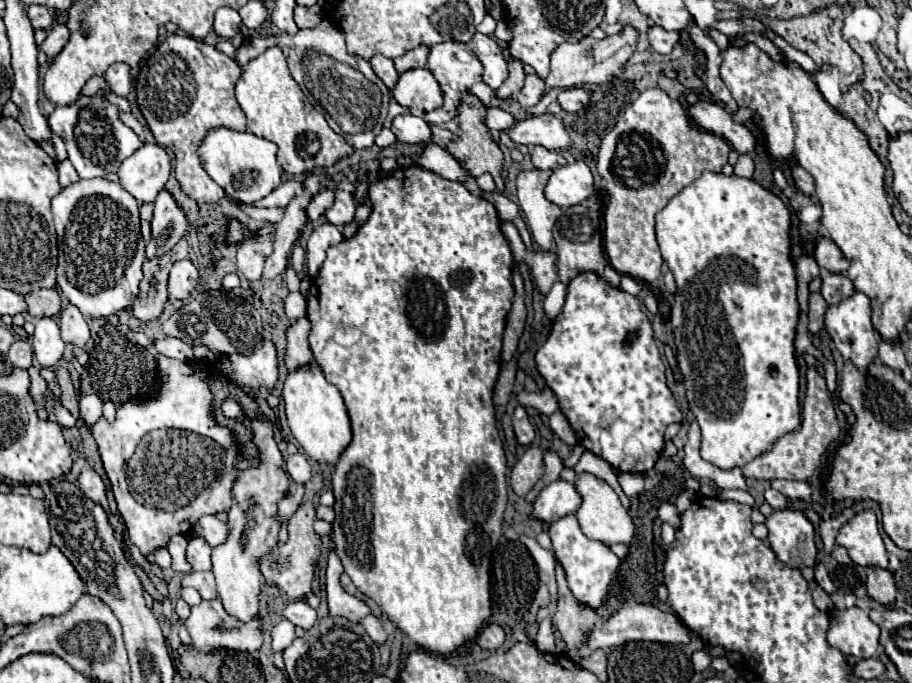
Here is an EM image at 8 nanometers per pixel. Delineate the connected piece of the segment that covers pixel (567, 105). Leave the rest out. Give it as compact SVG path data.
M571 87L571 89L563 89L563 91L559 93L557 101L559 101L559 105L561 105L565 111L577 113L577 111L581 111L583 107L587 107L587 103L589 103L589 93L587 93L585 89L581 89L581 87Z

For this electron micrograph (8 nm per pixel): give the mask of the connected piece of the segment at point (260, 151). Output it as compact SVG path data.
M213 127L203 137L197 155L203 163L203 169L207 175L225 189L227 195L237 197L243 203L255 203L263 197L267 197L273 189L281 185L283 169L275 159L277 145L257 137L249 131L233 131L227 127Z

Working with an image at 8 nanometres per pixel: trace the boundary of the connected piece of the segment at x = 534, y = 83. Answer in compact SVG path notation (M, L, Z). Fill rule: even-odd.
M527 75L523 89L517 93L517 101L521 103L521 107L531 107L541 99L543 91L545 91L545 83L537 75Z

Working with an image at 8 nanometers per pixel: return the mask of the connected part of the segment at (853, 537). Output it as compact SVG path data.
M873 509L855 513L837 533L837 545L849 551L849 557L857 565L879 565L887 569L887 549L877 529L877 517Z

